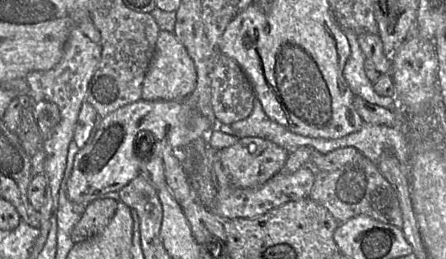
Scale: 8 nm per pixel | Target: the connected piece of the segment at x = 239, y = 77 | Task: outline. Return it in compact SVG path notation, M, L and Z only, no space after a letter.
M219 53L214 68L210 73L211 106L217 125L231 125L233 122L246 118L254 105L252 85L238 63Z

